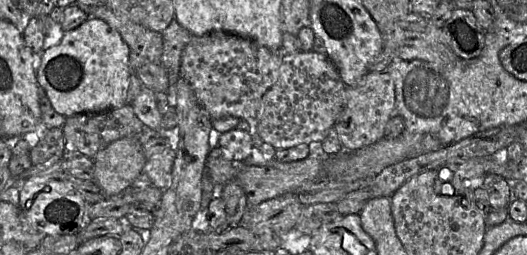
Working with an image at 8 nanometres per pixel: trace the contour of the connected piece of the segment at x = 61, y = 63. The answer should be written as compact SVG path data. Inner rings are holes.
M89 19L65 32L59 44L42 52L36 75L54 110L65 117L120 108L127 104L129 47L104 20Z

